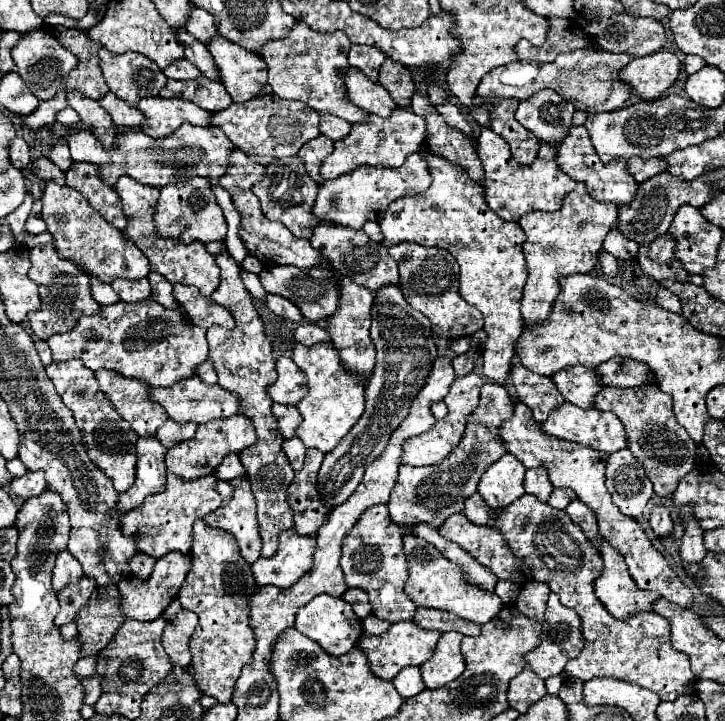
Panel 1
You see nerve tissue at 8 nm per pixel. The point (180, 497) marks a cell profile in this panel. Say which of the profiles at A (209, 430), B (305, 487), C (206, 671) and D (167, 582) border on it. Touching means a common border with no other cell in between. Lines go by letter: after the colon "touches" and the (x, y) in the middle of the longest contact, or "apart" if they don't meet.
A: touches (185, 478)
B: apart
C: touches (192, 533)
D: touches (173, 551)

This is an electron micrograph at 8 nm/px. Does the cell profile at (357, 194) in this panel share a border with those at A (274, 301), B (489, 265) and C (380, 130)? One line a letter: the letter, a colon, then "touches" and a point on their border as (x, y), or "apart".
A: apart
B: touches (414, 193)
C: touches (372, 166)

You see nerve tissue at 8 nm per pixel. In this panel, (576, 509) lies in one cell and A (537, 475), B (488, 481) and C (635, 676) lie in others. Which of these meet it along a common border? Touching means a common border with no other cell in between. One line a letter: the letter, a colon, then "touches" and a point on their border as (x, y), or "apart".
A: apart
B: apart
C: touches (577, 525)

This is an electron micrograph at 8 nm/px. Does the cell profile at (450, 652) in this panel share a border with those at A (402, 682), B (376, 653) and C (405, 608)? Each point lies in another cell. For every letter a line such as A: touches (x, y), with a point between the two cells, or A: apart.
A: touches (421, 677)
B: touches (433, 651)
C: apart

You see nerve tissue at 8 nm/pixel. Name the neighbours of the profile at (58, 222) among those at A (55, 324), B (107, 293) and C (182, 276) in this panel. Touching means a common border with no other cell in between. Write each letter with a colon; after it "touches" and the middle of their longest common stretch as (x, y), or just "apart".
A: touches (70, 260)
B: touches (100, 280)
C: touches (137, 249)

